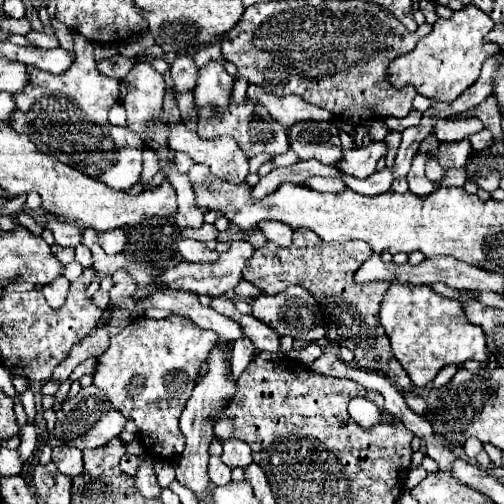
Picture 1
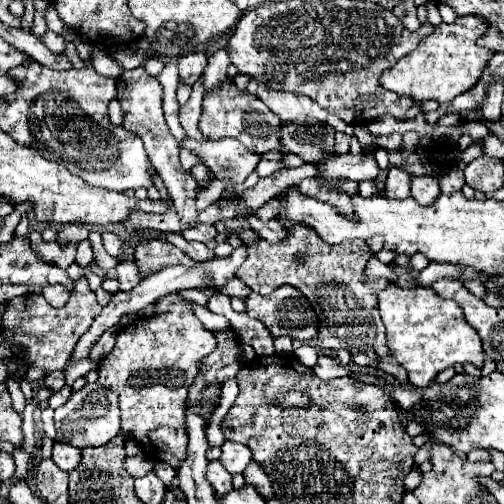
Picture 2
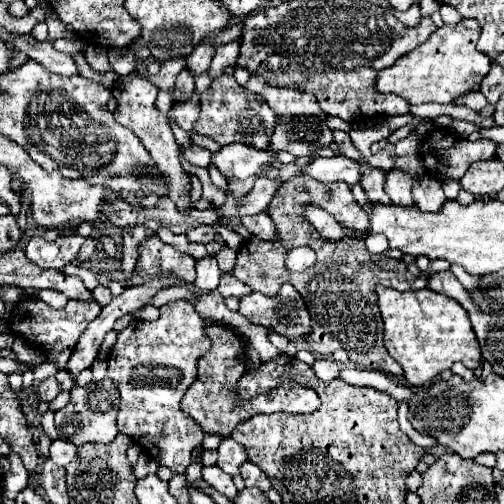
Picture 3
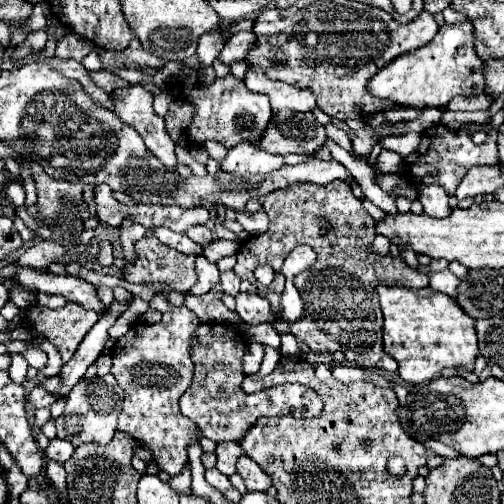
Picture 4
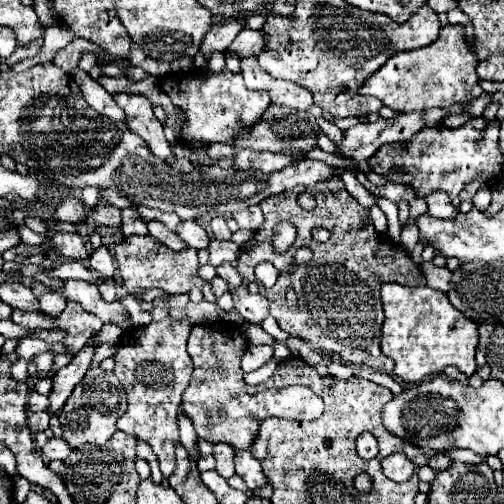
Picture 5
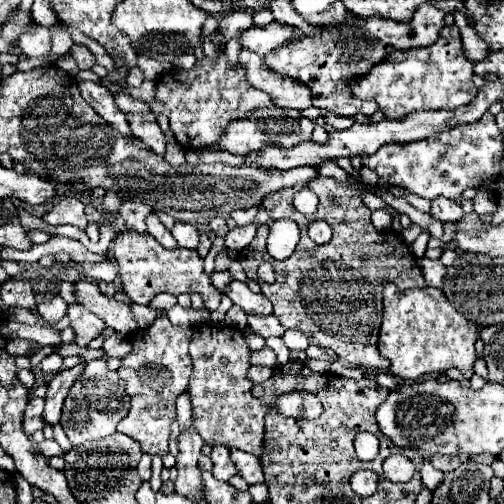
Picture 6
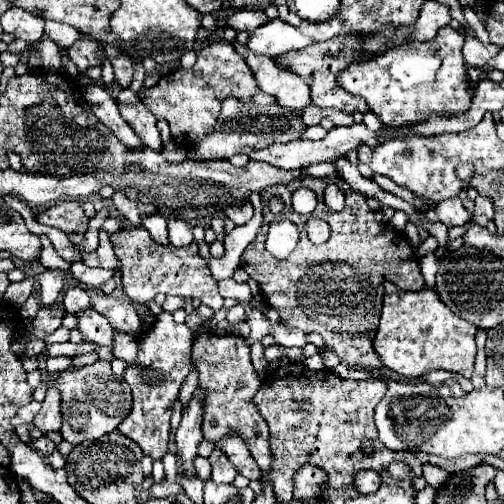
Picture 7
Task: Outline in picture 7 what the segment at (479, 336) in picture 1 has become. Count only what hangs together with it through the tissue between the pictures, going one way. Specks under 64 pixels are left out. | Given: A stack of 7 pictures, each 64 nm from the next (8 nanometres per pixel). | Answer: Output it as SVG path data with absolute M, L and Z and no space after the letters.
M386 282L382 316L372 342L382 364L404 378L420 378L432 370L458 372L470 378L476 358L476 330L474 324L452 314L434 290L404 292Z

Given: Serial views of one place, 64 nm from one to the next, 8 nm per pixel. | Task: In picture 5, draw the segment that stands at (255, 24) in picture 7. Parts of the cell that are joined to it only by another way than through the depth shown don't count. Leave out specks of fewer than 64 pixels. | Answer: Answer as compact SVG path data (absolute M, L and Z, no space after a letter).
M244 18L226 20L224 24L214 24L214 26L208 30L208 34L204 36L200 50L204 52L206 58L210 58L210 50L224 52L244 26L246 26L246 20L244 20Z

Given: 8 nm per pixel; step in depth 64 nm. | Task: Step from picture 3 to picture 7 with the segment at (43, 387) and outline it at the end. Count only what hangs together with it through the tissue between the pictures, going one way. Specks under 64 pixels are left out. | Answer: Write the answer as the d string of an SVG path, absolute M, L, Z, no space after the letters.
M32 400L32 402L26 404L26 406L22 406L20 412L16 412L16 416L12 418L12 426L16 428L16 426L20 426L20 424L32 422L34 416L38 414L38 410L40 410L40 402L36 402L36 400Z

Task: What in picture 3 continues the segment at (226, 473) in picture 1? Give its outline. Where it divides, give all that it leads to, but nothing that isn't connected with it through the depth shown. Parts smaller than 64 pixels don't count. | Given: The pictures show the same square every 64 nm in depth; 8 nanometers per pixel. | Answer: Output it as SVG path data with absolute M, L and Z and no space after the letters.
M206 466L204 472L202 472L202 478L204 478L210 486L214 486L218 492L222 492L224 496L228 496L230 500L236 498L238 490L236 490L236 486L234 486L234 482L232 482L232 476L228 476L226 472L222 472L218 466Z

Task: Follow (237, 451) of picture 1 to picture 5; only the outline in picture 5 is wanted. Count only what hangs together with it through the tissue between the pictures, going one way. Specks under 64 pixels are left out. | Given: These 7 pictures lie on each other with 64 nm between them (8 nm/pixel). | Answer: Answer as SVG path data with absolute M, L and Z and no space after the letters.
M216 444L214 446L214 458L216 458L216 472L222 478L230 478L234 476L234 448L230 448L228 444Z

